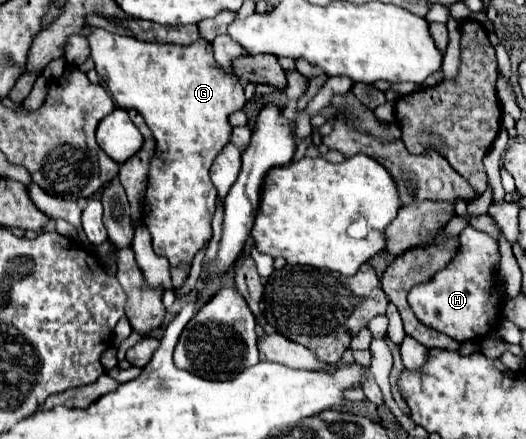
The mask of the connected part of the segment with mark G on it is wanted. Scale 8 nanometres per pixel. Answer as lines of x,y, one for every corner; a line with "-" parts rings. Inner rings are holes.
93,26
87,40
91,46
95,70
109,88
115,104
123,110
137,110
145,118
157,142
143,202
143,222
151,232
153,250
159,256
167,256
173,266
177,266
179,262
191,262
197,250
211,238
211,218
215,212
217,190
209,180
209,168
217,154
229,142
229,114
245,106
243,86
217,66
211,44
203,38
191,46
149,44

